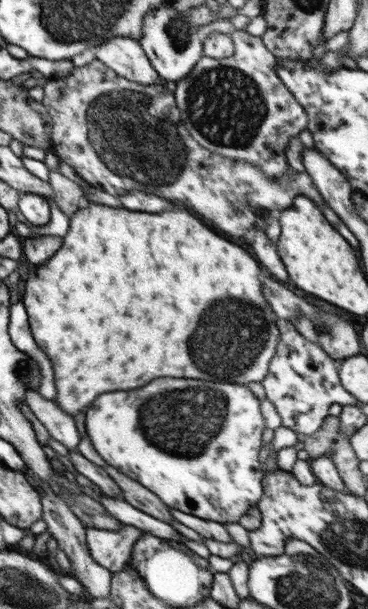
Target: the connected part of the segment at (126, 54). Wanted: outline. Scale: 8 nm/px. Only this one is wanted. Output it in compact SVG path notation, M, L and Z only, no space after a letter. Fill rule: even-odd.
M118 36L108 39L94 51L96 59L111 67L119 76L144 85L155 84L158 73L150 64L138 40Z

